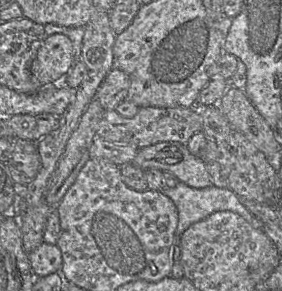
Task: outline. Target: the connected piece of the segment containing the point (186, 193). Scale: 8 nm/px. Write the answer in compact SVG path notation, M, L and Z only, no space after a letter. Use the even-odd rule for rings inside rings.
M182 182L174 187L163 186L160 190L176 206L178 222L175 235L181 236L193 223L201 221L218 211L231 211L242 216L254 228L263 229L257 219L231 189L214 185L202 189L192 188Z

